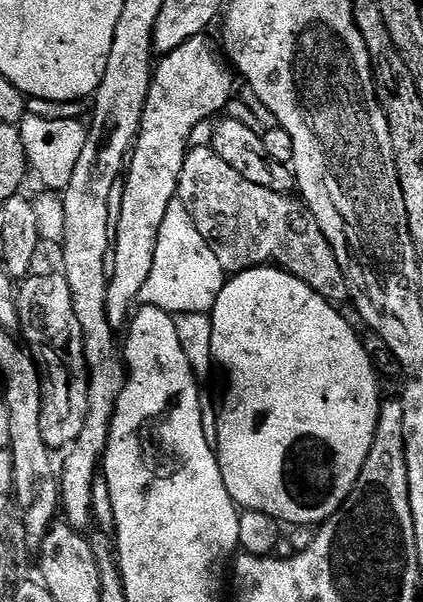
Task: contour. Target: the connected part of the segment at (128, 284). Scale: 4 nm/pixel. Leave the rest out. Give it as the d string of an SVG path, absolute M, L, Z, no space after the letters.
M203 35L196 39L188 39L184 47L176 47L176 51L165 54L154 66L154 78L148 91L148 103L144 107L142 126L138 132L138 140L128 158L128 168L120 185L122 202L120 203L120 223L112 230L112 268L109 270L110 286L108 287L108 323L116 331L127 328L128 322L135 312L136 302L144 283L148 283L148 275L152 275L152 263L156 259L156 239L160 235L160 223L164 223L164 215L170 205L175 204L180 183L180 171L184 171L184 159L191 148L190 136L197 131L198 125L205 123L209 117L225 110L231 104L230 92L234 89L234 81L230 78L231 66L227 58L220 52L219 46Z

